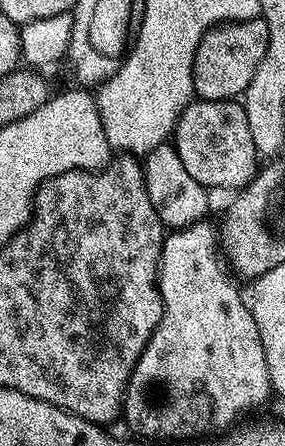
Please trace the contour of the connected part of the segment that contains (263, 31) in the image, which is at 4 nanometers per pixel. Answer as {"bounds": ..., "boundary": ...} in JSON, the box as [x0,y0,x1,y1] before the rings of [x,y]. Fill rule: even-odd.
{"bounds":[193,16,269,101],"boundary":[[[262,16],[250,17],[248,21],[228,21],[208,29],[197,47],[197,55],[193,63],[193,83],[195,84],[195,97],[204,101],[229,101],[242,95],[249,87],[249,81],[265,55],[269,31]]]}

